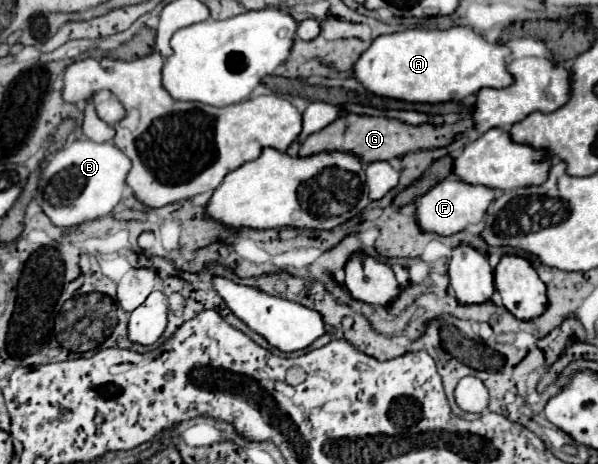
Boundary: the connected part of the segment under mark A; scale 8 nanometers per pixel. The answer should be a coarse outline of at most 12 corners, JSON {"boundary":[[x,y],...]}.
{"boundary":[[462,25],[380,35],[354,79],[380,97],[462,101],[514,83],[510,47]]}

